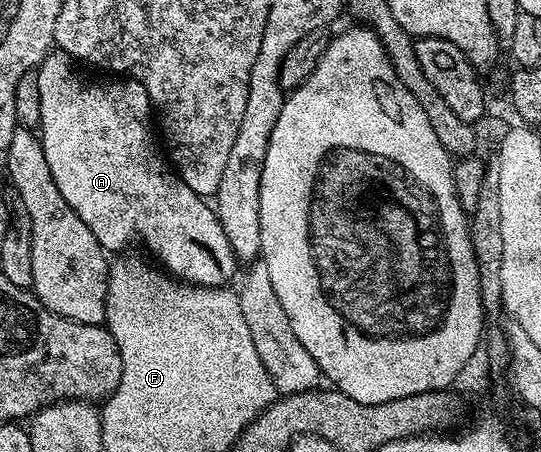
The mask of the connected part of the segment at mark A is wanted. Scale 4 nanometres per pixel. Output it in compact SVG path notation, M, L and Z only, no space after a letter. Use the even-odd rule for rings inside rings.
M56 48L40 61L39 66L37 66L34 71L34 77L36 77L34 97L36 97L38 104L40 105L40 121L38 123L40 148L46 158L50 176L52 177L58 192L62 194L62 200L66 200L68 207L82 220L82 224L84 224L88 231L96 237L96 241L100 243L105 251L124 250L131 242L145 242L145 244L148 245L149 252L165 266L163 269L167 271L173 279L195 287L220 288L225 284L228 284L228 281L232 278L232 273L238 269L238 263L235 256L232 254L230 242L226 240L226 232L222 232L222 224L216 219L215 209L210 208L209 203L205 201L205 199L200 198L194 192L190 192L190 188L186 188L186 184L182 181L180 175L173 172L166 165L162 154L162 159L160 159L160 154L156 151L155 144L152 143L152 130L148 127L150 99L147 90L135 80L116 80L120 82L87 82L87 80L72 66L75 66L73 59L69 58L63 50Z

